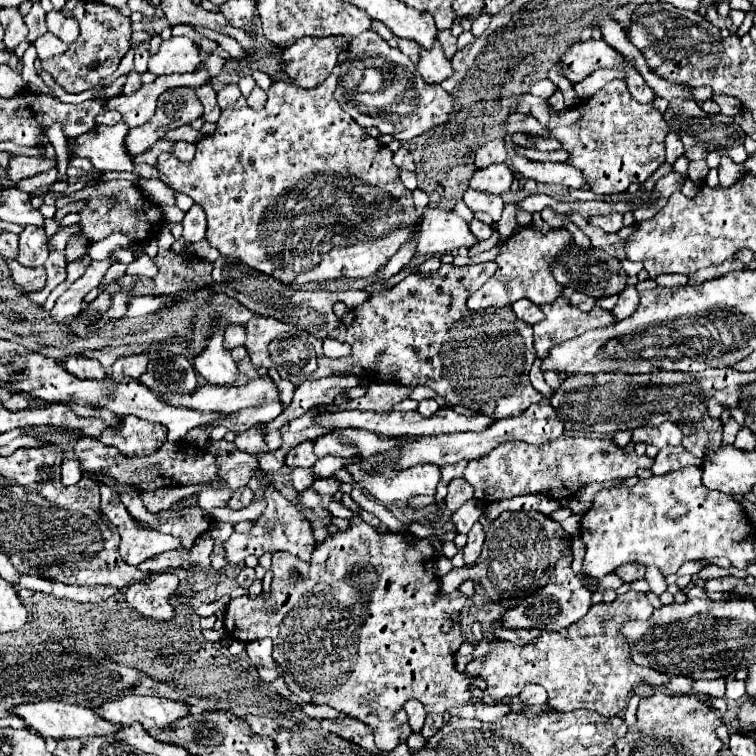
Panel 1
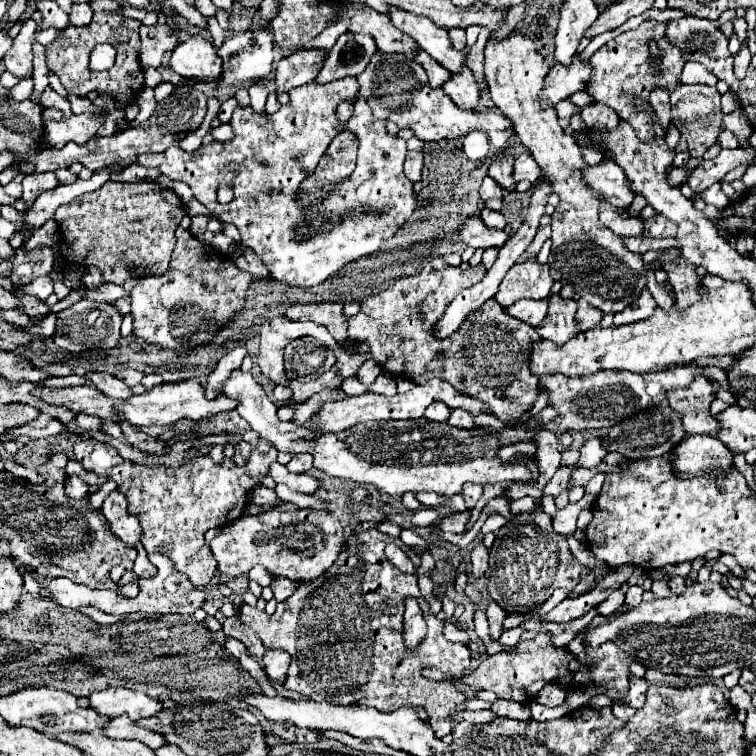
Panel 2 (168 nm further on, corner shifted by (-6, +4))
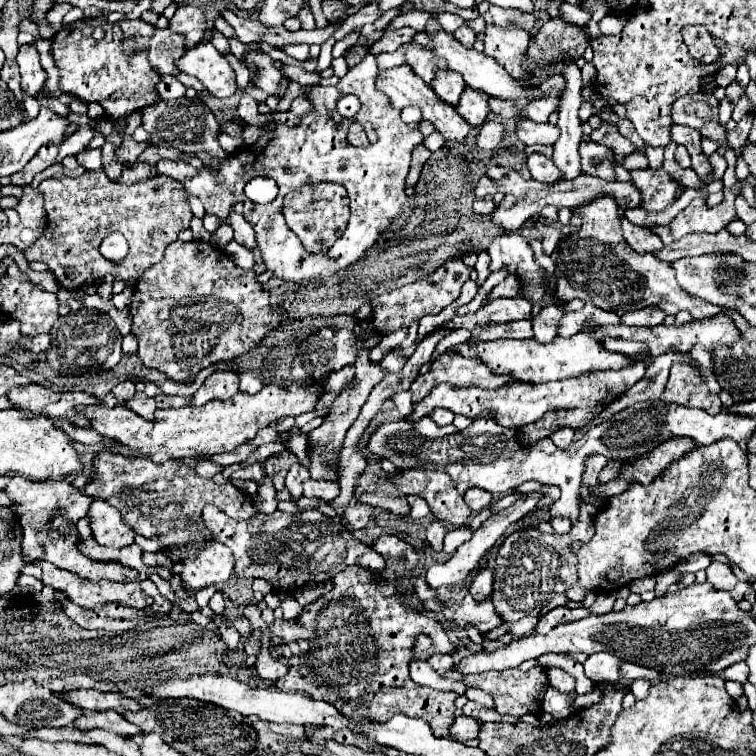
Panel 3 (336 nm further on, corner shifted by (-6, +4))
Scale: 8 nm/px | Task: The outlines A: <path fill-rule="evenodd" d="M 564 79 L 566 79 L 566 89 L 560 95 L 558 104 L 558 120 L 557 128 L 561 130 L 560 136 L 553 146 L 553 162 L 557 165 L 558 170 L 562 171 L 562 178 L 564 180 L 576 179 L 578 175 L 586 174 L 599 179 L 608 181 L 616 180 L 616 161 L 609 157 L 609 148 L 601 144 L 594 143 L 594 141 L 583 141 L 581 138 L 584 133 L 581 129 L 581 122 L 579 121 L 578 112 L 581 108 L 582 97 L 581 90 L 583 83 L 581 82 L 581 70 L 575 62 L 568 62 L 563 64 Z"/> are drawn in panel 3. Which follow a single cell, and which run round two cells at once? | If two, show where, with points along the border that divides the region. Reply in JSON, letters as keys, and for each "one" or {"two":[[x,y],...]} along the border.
{"A":{"two":[[582,140],[578,146],[579,164],[582,173]]}}

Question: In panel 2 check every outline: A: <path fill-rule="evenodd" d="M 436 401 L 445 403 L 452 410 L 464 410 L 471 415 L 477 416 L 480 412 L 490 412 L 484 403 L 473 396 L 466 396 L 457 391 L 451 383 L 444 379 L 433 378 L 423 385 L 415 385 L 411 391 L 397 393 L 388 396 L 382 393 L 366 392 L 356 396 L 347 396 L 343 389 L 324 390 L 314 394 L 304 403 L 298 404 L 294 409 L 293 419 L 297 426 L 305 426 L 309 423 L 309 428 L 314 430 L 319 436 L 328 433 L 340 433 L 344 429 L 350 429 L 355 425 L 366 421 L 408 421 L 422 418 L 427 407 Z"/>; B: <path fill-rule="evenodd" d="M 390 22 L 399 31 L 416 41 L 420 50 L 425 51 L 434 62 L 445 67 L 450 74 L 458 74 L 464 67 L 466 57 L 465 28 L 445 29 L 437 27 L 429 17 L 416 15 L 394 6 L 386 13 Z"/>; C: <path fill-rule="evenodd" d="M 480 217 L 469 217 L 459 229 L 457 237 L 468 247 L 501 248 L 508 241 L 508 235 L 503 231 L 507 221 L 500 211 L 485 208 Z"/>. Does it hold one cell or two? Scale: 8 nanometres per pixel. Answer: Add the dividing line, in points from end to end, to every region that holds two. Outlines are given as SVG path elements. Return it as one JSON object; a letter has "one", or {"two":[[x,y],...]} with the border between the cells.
{"A":{"two":[[349,396],[341,400],[326,400],[309,422]]},"B":{"two":[[448,30],[447,34],[450,44],[456,50],[463,51]]},"C":{"two":[[480,217],[487,226],[502,230]]}}

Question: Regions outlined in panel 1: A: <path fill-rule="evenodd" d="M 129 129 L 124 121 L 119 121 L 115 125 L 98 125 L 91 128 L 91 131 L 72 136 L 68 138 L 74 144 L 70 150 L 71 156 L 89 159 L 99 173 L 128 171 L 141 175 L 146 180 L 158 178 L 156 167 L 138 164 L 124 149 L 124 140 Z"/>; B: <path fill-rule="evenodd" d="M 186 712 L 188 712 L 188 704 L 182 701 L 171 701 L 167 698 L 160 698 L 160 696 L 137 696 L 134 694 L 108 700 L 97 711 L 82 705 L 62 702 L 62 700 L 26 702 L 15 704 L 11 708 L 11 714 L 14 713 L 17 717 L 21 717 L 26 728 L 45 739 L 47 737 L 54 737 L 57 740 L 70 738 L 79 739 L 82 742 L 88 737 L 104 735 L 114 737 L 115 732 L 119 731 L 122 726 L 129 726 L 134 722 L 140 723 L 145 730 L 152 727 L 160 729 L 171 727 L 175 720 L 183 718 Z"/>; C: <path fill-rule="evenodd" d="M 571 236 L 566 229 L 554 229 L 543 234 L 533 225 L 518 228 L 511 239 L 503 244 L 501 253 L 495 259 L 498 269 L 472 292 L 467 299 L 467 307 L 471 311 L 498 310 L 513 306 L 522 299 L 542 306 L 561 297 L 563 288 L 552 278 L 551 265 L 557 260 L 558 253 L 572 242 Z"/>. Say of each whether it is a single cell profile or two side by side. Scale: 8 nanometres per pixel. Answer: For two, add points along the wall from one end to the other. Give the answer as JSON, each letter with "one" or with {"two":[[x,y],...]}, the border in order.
{"A":"one","B":{"two":[[97,711],[102,718],[118,723],[121,726]]},"C":"one"}

